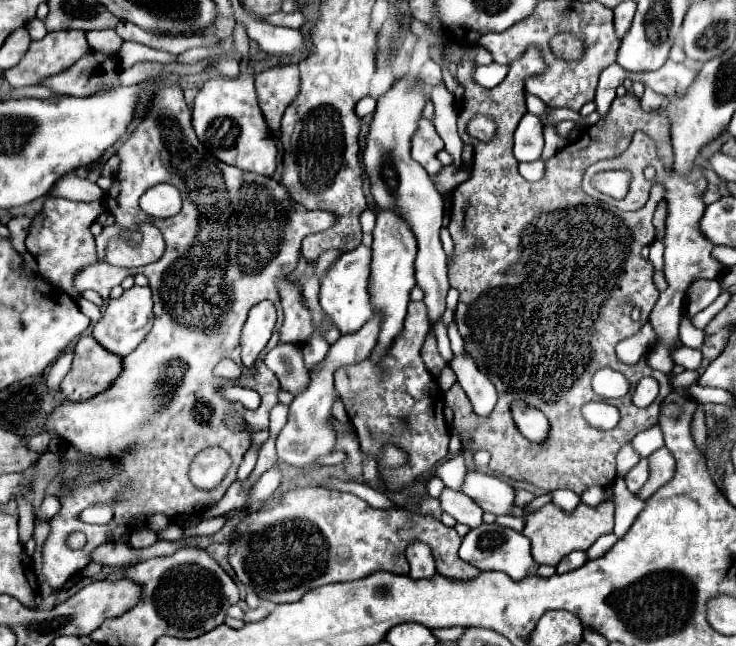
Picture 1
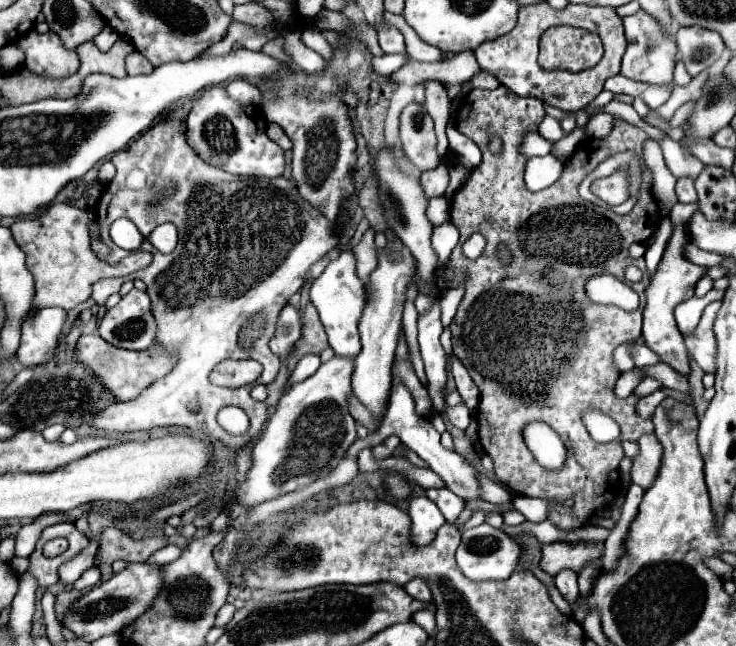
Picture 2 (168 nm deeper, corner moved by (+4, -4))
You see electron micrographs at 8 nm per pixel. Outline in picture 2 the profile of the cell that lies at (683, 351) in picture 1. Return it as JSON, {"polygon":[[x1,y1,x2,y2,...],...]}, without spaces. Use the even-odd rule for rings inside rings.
{"polygon":[[645,345,637,347,637,351,635,351,635,365,637,367,649,367,649,365,657,365,657,363,661,363,661,357,657,353,653,353]]}

